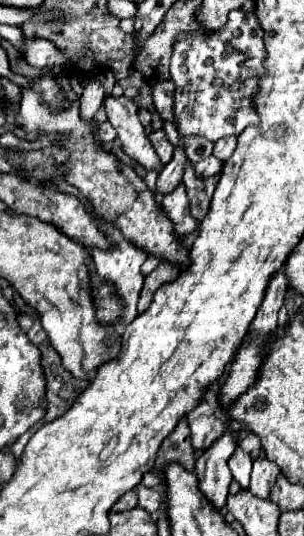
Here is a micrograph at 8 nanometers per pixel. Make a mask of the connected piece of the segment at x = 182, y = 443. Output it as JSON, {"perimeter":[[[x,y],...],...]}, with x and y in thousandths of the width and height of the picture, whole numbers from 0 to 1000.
{"perimeter":[[[609,780],[582,791],[576,806],[549,813],[549,821],[536,821],[536,832],[523,836],[523,847],[510,858],[510,877],[523,881],[523,888],[536,884],[536,873],[556,862],[582,862],[609,869],[622,881],[635,881],[641,873],[641,851],[635,851],[635,832],[622,817],[622,791]]]}

